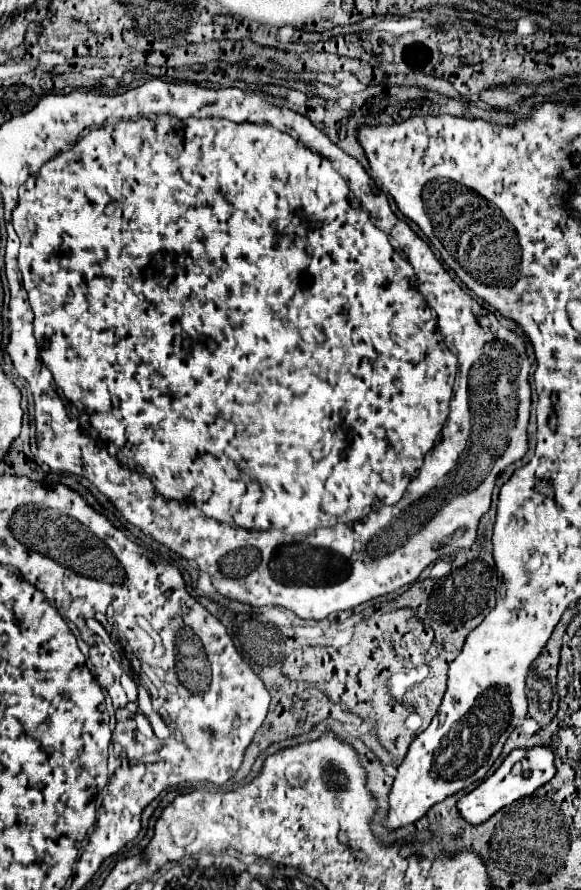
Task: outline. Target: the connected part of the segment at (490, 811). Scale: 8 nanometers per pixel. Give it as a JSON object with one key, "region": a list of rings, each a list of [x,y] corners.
{"region":[[[535,747],[535,749],[515,749],[507,755],[507,759],[501,763],[501,769],[497,769],[491,777],[487,777],[481,785],[477,785],[471,793],[463,795],[457,801],[457,811],[463,821],[471,825],[485,823],[491,815],[495,815],[499,809],[511,805],[513,801],[531,795],[535,789],[545,785],[555,775],[553,765],[553,749],[547,747]]]}

